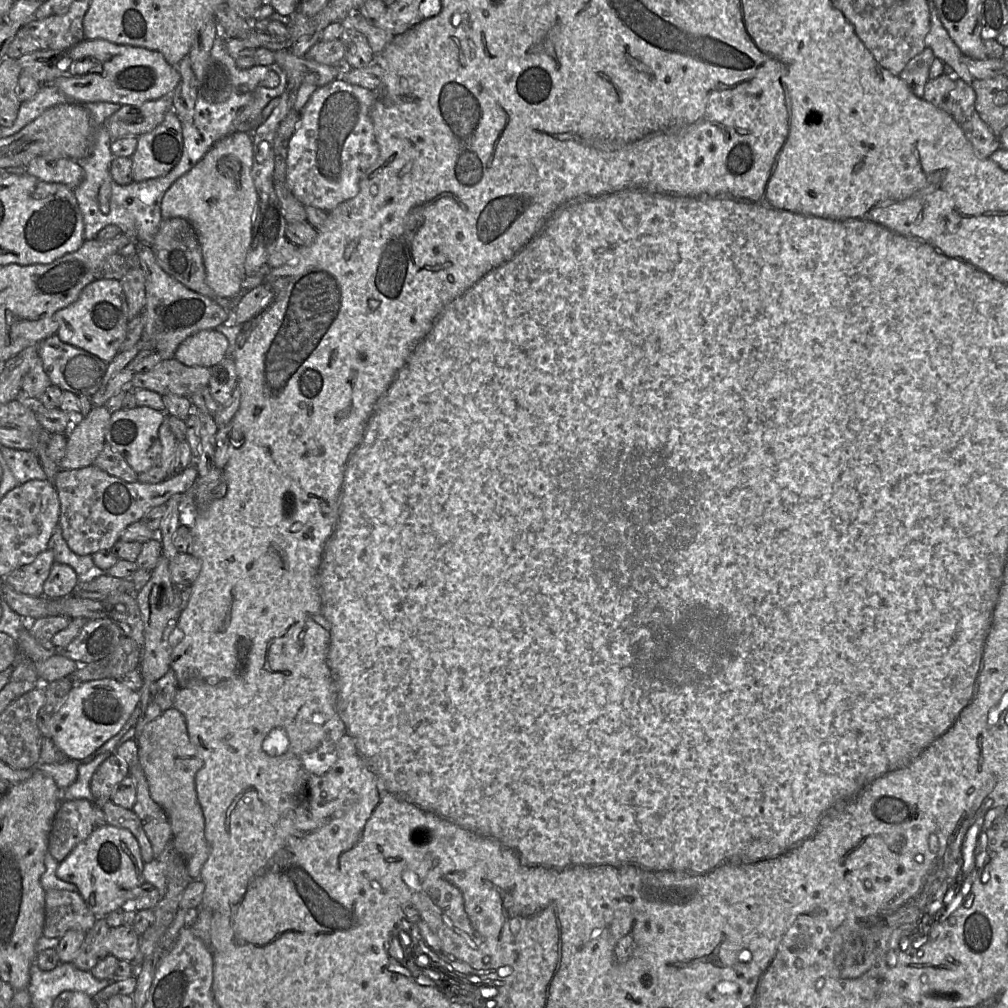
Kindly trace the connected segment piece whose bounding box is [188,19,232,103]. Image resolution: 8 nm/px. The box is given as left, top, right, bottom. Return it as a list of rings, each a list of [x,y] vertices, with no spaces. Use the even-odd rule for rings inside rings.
[[[216,19],[208,21],[188,53],[198,94],[211,103],[224,102],[232,91],[228,69],[211,56],[214,40],[220,33]]]

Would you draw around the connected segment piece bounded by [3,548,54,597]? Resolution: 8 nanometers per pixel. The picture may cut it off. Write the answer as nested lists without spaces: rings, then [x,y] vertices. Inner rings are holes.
[[[48,548],[31,563],[13,570],[3,580],[16,592],[39,597],[43,595],[43,585],[54,563],[53,551]]]

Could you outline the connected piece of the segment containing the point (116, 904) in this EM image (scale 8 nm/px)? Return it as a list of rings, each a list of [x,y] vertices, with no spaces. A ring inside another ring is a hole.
[[[107,824],[94,827],[92,833],[75,846],[59,863],[56,876],[74,884],[90,912],[96,918],[104,918],[136,895],[143,883],[143,865],[138,842],[131,832]]]

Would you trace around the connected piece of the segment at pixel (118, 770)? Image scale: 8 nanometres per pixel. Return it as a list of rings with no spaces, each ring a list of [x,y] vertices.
[[[116,754],[104,760],[90,780],[93,805],[102,808],[110,800],[114,787],[129,775],[129,767]]]

